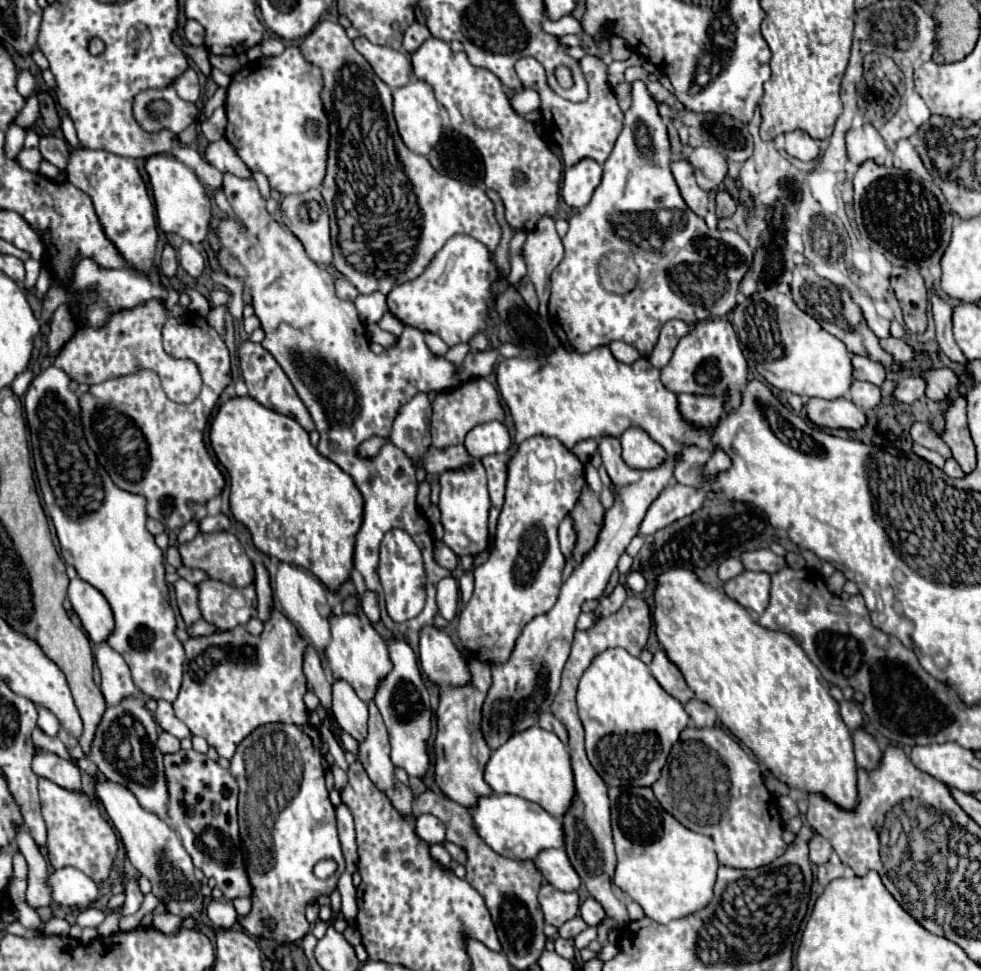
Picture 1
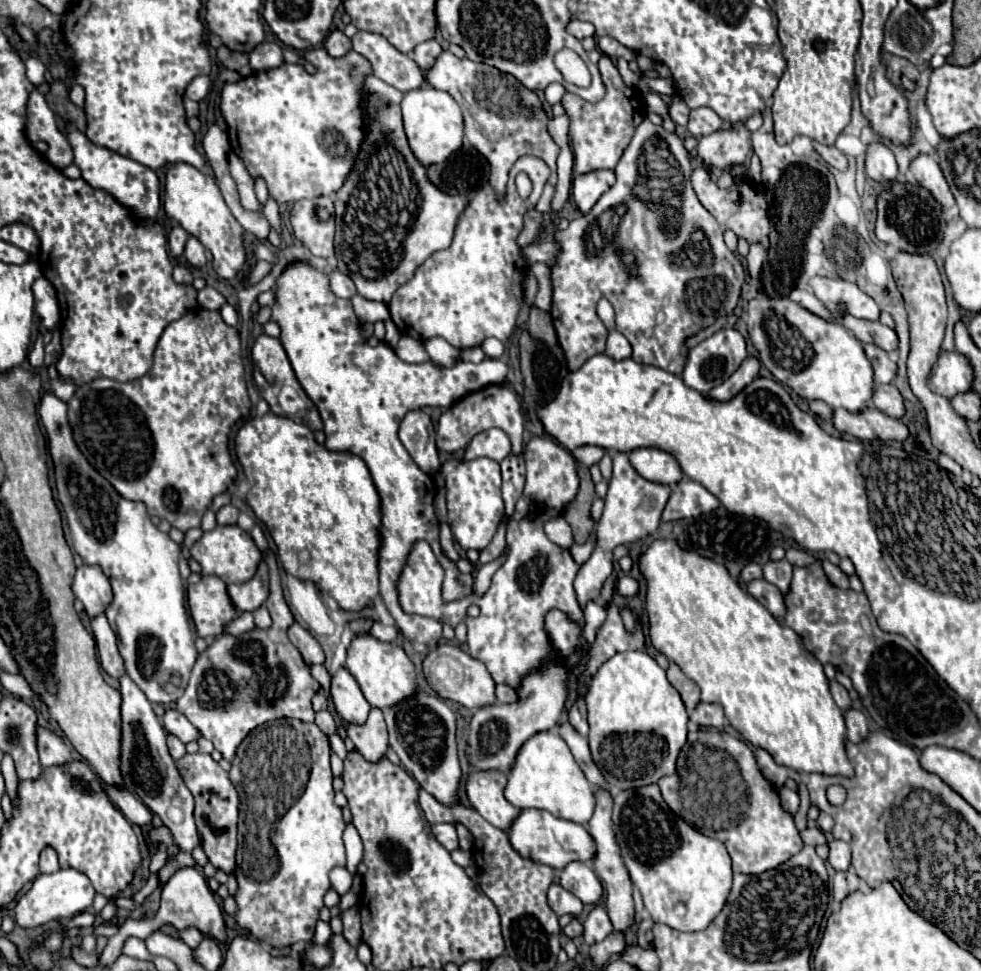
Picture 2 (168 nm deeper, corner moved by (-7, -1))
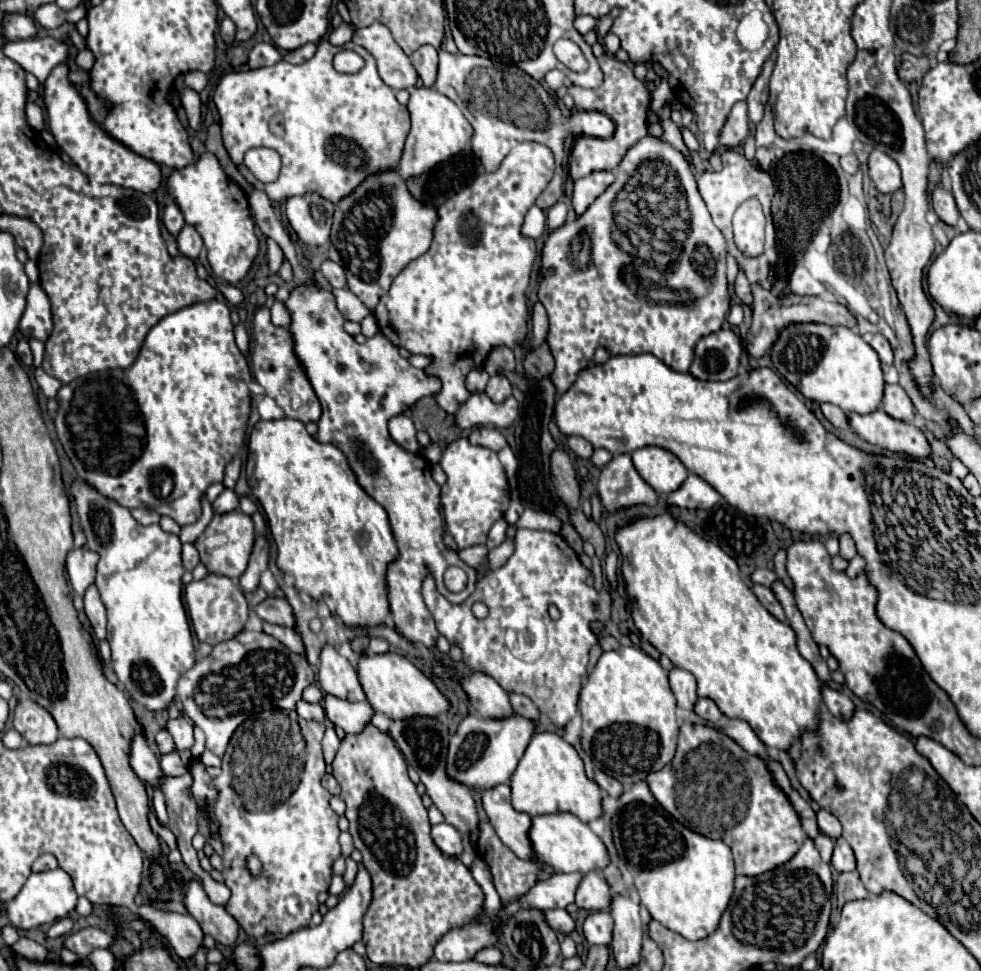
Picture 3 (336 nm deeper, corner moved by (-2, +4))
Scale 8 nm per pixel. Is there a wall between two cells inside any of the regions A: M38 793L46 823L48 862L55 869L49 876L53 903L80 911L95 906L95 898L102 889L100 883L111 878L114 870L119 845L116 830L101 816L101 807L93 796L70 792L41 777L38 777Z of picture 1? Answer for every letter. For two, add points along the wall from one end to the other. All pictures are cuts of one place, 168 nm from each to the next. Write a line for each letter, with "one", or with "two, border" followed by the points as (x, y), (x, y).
A: two, border (55, 869), (71, 865), (84, 871), (99, 885)

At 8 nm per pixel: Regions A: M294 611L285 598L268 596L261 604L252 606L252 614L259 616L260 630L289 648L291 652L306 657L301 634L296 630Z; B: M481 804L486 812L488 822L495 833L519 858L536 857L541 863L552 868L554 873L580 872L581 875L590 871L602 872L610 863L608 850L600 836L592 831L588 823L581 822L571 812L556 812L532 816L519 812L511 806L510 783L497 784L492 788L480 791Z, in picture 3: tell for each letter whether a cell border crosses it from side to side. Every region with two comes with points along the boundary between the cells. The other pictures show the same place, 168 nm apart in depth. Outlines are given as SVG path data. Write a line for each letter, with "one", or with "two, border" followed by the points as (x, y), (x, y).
A: two, border (260, 622), (263, 620), (295, 629)
B: two, border (531, 817), (527, 835), (535, 856)

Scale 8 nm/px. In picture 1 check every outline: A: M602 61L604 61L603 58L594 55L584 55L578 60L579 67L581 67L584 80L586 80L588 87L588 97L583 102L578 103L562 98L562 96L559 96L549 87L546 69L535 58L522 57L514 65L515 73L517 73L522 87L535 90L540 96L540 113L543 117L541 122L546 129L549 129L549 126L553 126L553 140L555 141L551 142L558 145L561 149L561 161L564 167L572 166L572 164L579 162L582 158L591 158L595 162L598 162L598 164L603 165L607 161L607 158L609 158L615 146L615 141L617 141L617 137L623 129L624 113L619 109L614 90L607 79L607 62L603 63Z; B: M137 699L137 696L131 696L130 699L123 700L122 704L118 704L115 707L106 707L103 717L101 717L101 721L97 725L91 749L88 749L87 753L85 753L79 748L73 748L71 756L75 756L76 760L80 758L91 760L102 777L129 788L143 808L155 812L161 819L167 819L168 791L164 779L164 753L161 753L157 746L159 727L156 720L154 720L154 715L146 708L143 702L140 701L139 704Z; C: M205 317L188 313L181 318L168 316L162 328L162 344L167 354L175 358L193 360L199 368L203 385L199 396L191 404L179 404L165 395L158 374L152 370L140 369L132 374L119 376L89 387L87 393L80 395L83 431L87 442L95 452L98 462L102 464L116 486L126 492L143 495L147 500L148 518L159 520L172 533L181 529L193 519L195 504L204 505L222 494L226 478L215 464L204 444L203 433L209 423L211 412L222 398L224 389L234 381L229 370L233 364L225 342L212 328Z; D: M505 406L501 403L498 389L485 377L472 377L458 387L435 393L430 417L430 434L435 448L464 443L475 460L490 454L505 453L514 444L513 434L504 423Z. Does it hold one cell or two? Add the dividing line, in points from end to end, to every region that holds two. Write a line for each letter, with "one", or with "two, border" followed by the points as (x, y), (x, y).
A: one
B: one
C: one
D: two, border (503, 422), (497, 419), (490, 419), (478, 423), (464, 436), (464, 442)

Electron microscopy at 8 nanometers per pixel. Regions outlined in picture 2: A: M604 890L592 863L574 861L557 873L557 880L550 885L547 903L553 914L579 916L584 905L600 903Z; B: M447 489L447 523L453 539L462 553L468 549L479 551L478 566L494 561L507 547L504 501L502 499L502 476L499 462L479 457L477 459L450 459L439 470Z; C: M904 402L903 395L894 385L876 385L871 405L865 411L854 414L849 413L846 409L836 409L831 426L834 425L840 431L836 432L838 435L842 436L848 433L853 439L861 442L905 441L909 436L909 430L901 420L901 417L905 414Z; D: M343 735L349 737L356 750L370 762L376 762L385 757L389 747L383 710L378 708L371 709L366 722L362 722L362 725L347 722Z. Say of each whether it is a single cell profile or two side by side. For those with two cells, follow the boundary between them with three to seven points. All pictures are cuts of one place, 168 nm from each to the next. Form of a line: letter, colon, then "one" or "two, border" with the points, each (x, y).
A: two, border (557, 879), (570, 891), (583, 905)
B: two, border (504, 518), (499, 523), (490, 542), (479, 552)
C: two, border (871, 405), (889, 416), (900, 419)
D: one

